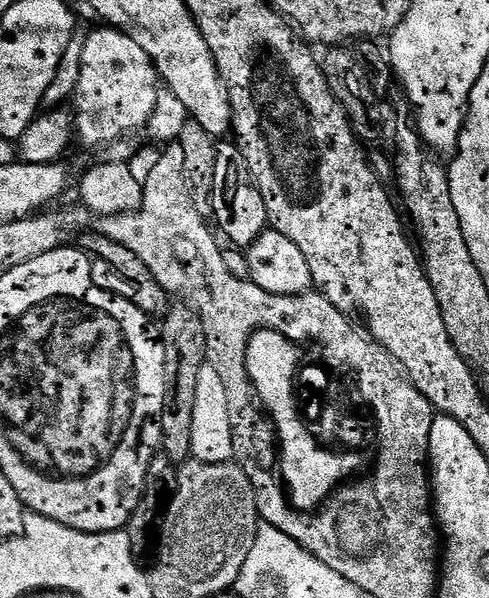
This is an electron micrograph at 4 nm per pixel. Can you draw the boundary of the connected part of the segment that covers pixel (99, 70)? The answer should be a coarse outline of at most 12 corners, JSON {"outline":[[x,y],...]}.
{"outline":[[111,26],[87,33],[75,139],[112,146],[154,114],[150,54]]}

